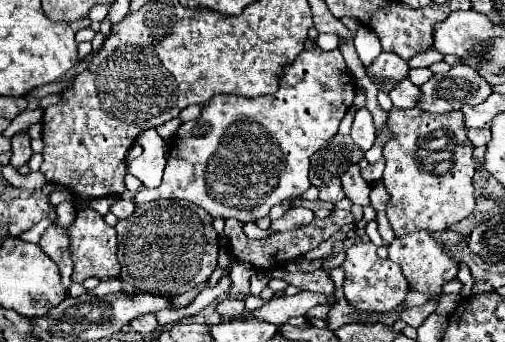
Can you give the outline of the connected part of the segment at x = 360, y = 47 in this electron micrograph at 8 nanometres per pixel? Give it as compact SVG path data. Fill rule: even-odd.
M359 26L359 30L355 32L355 50L367 68L373 62L373 58L381 54L377 34L373 34L373 30L369 30L367 26Z

